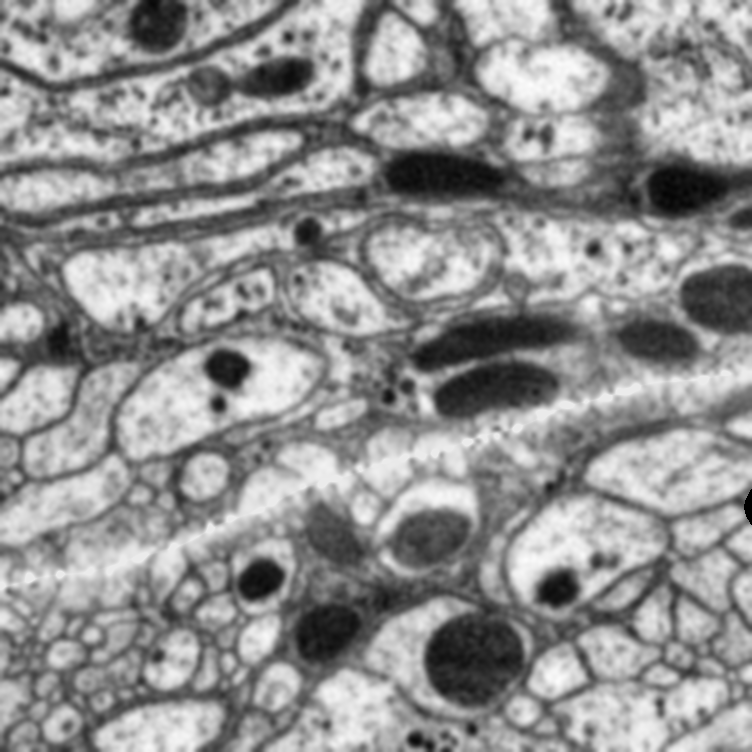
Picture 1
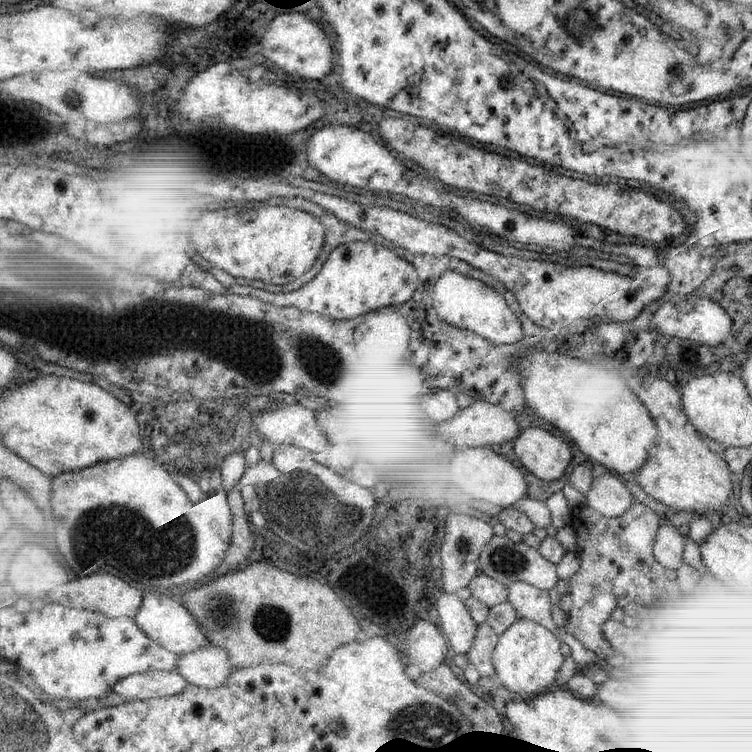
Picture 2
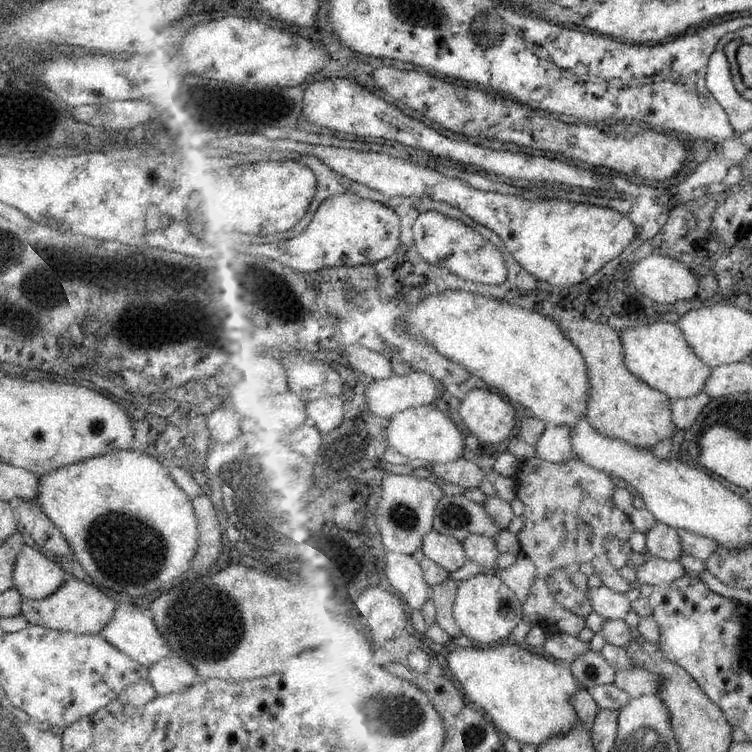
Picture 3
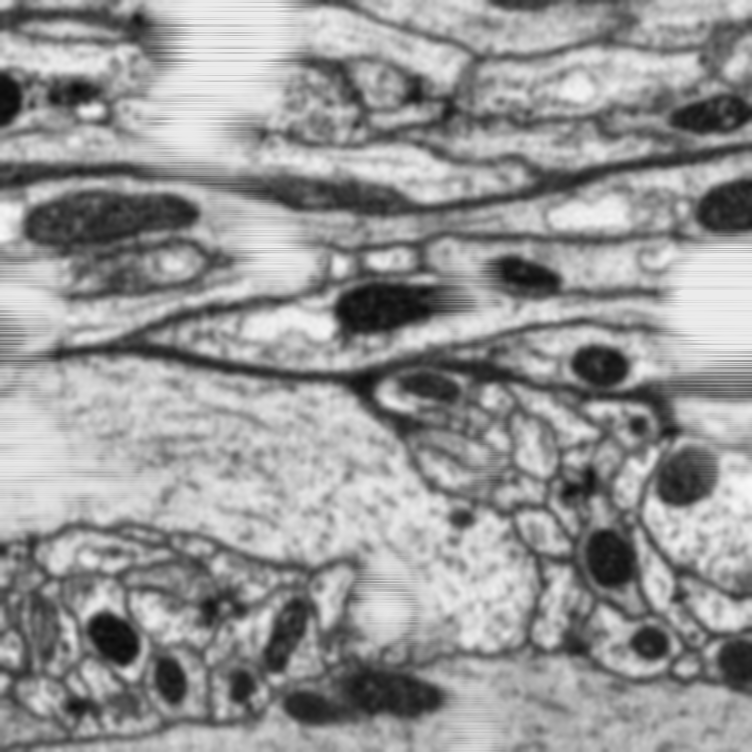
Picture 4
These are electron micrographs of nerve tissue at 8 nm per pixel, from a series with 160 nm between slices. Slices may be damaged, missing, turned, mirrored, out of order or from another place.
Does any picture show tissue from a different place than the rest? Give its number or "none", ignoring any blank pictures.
4

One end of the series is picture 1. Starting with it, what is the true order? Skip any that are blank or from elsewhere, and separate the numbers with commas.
1, 3, 2

